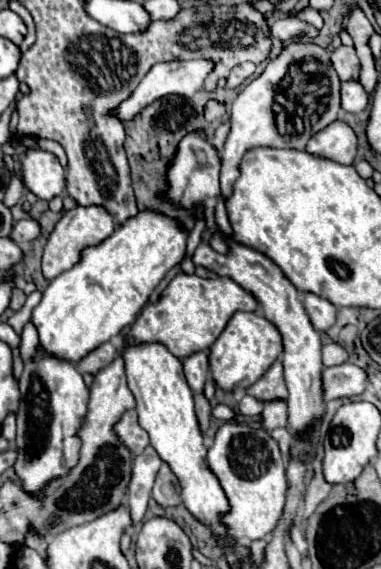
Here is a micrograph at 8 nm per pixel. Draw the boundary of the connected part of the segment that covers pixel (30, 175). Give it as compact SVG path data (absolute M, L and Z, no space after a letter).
M30 148L22 160L24 182L40 200L50 202L66 190L66 174L58 158L40 148Z

